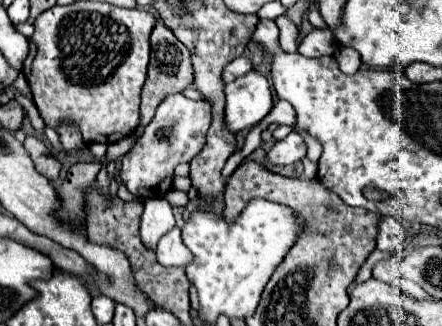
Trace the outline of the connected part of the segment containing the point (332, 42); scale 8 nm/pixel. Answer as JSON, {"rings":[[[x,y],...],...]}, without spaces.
{"rings":[[[313,28],[299,44],[299,52],[309,58],[333,54],[335,48],[337,48],[337,40],[329,28]]]}

